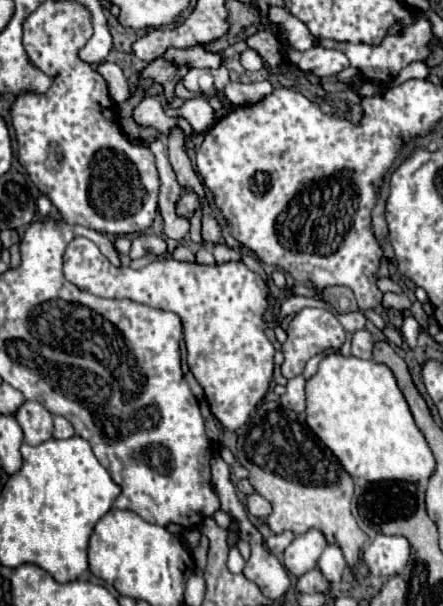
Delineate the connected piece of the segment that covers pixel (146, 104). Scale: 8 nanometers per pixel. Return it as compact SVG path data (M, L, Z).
M145 96L145 98L133 108L133 120L135 120L139 126L151 126L151 128L159 130L159 132L165 134L165 136L167 136L173 128L183 130L187 138L193 136L191 124L189 124L185 118L181 118L181 116L169 118L169 116L163 112L159 100L153 98L153 96Z

